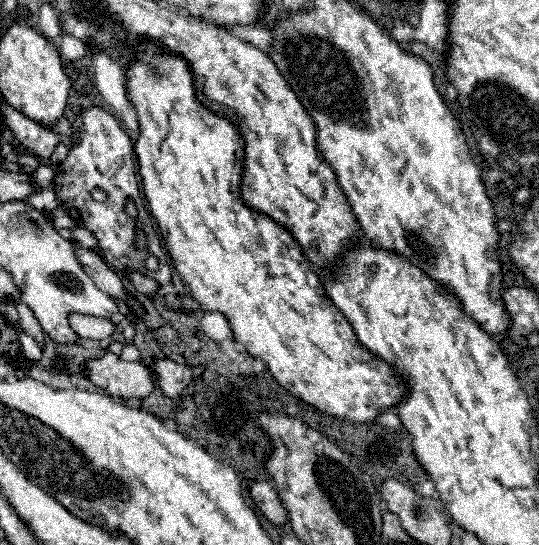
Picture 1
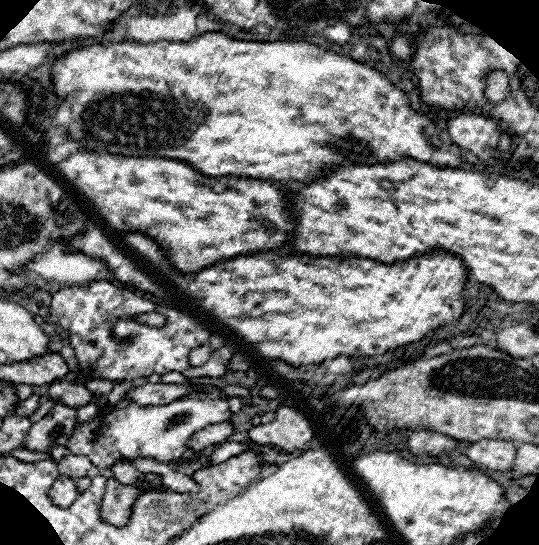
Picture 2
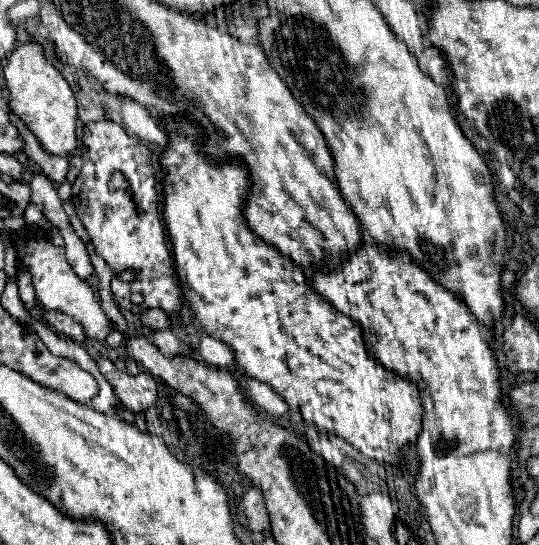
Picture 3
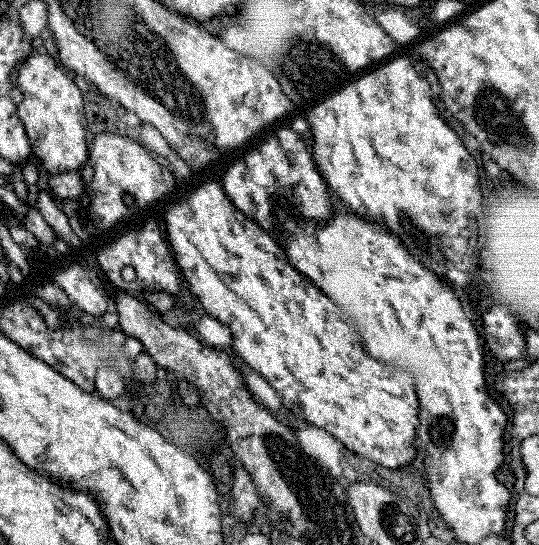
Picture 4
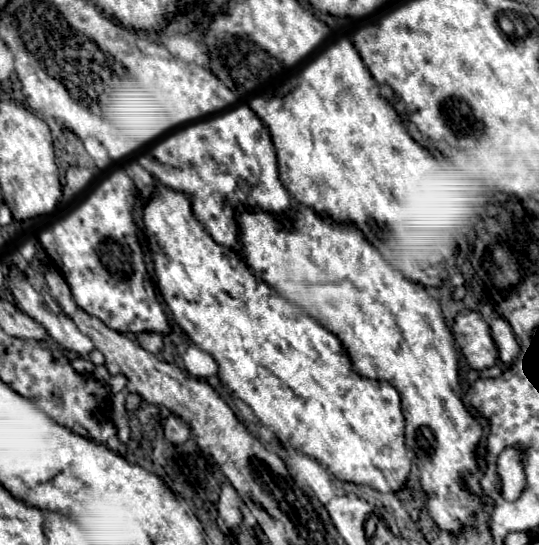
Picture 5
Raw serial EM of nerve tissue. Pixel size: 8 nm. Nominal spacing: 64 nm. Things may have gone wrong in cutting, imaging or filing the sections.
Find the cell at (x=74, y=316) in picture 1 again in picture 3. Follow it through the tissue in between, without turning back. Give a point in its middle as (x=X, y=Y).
(x=70, y=328)

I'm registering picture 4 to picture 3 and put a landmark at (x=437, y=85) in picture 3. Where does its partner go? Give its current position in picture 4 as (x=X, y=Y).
(x=426, y=77)

